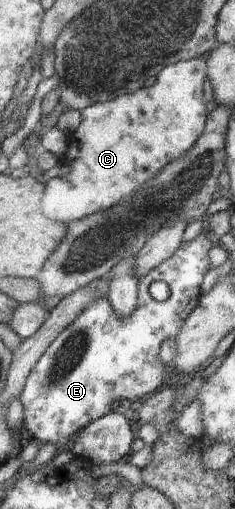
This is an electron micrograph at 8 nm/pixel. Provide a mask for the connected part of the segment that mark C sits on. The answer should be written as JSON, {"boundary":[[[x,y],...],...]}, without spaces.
{"boundary":[[[198,57],[168,66],[158,74],[152,88],[138,90],[128,96],[120,96],[114,102],[94,103],[81,112],[78,129],[67,136],[68,152],[58,162],[68,165],[70,173],[45,180],[41,210],[46,217],[66,224],[83,219],[86,215],[106,210],[122,199],[131,197],[149,180],[174,159],[180,158],[198,140],[205,129],[209,115],[202,96],[204,79],[207,77],[206,59]]]}

